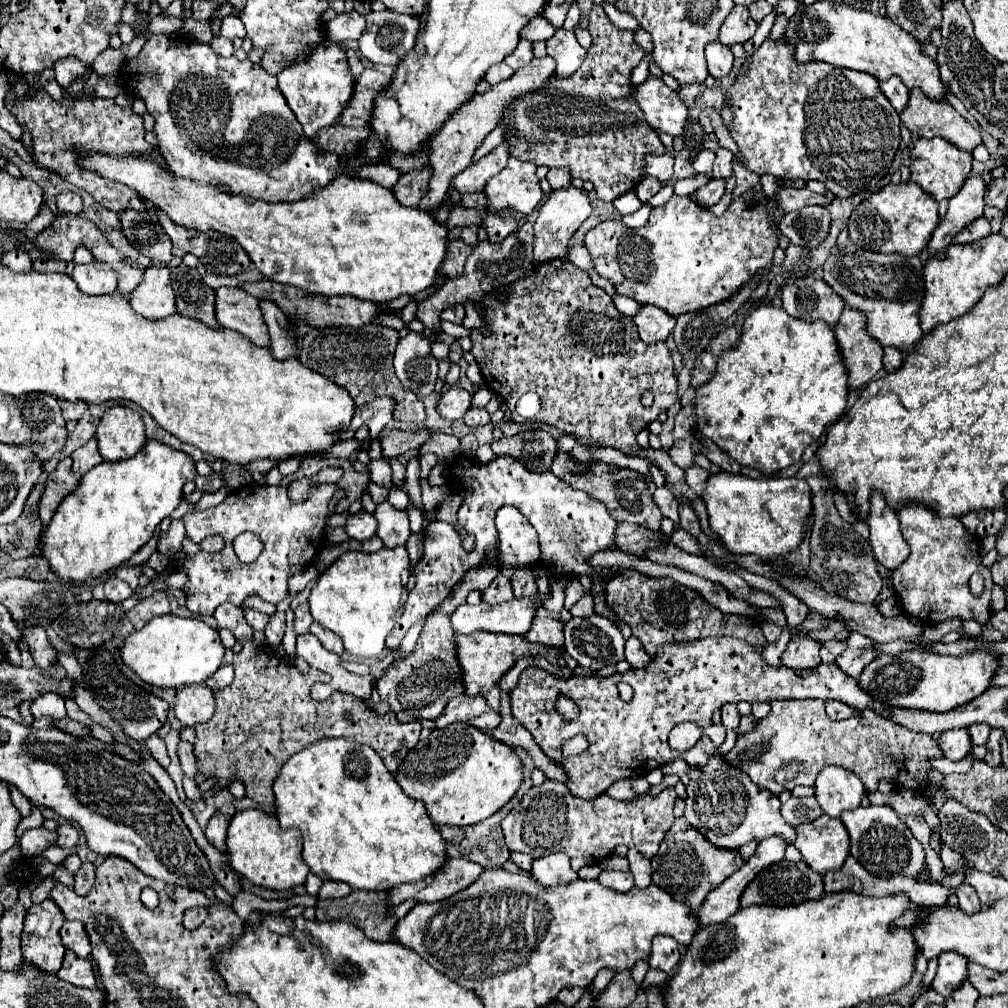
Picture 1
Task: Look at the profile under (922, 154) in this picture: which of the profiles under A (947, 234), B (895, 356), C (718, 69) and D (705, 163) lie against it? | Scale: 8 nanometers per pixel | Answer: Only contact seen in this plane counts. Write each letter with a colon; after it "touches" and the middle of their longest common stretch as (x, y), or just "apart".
A: touches (960, 188)
B: apart
C: apart
D: apart

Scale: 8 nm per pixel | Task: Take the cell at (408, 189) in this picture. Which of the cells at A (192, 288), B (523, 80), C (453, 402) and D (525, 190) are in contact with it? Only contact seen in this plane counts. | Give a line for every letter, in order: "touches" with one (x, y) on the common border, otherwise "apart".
A: apart
B: touches (429, 184)
C: apart
D: apart

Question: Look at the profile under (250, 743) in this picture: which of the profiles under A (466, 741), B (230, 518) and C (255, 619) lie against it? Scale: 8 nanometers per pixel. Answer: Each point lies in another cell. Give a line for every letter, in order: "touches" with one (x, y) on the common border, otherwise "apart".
A: touches (403, 758)
B: touches (224, 602)
C: touches (247, 621)

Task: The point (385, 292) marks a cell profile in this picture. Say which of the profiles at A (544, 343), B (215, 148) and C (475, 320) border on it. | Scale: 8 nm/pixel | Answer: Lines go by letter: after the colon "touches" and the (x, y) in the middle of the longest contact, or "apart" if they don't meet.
A: apart
B: touches (249, 195)
C: apart

